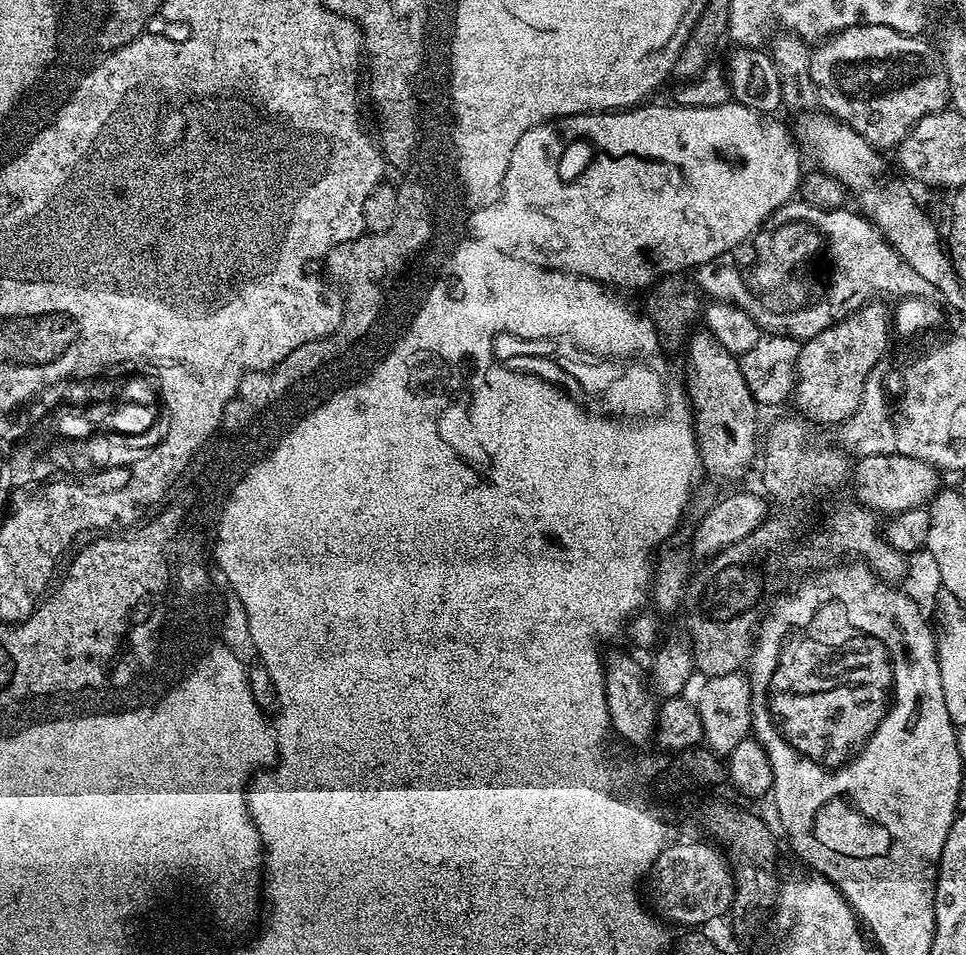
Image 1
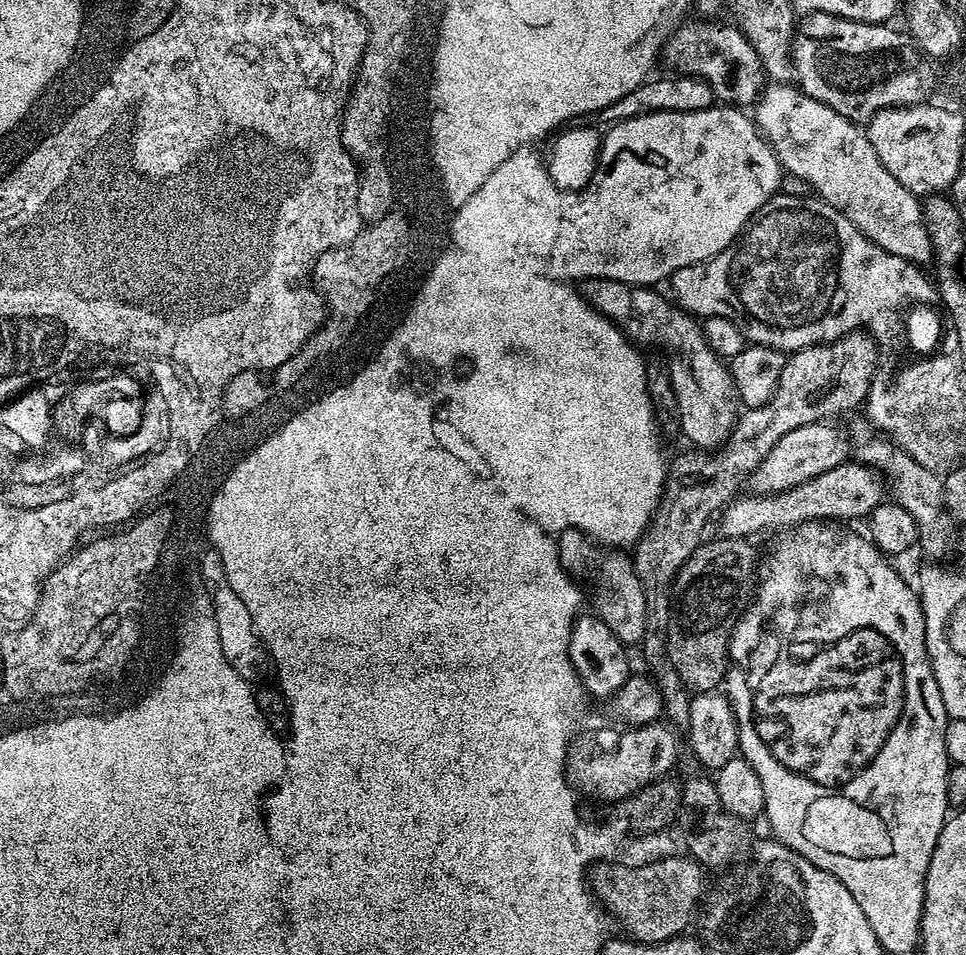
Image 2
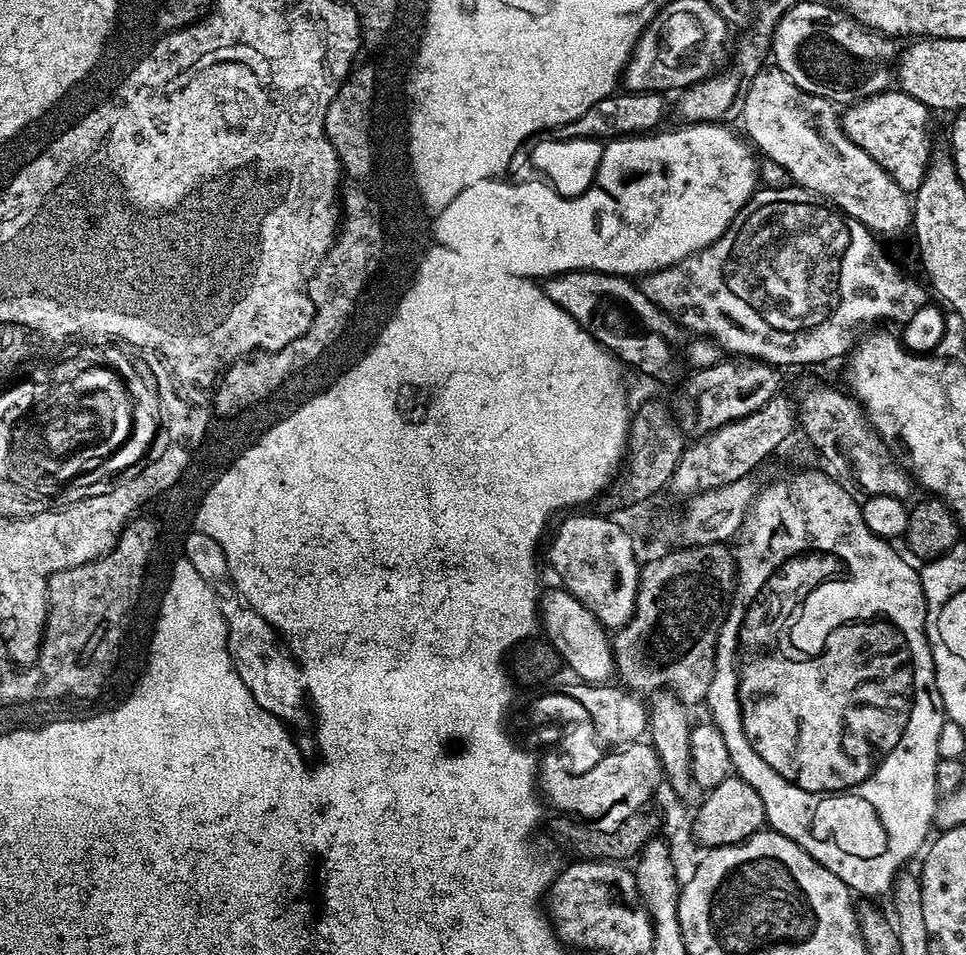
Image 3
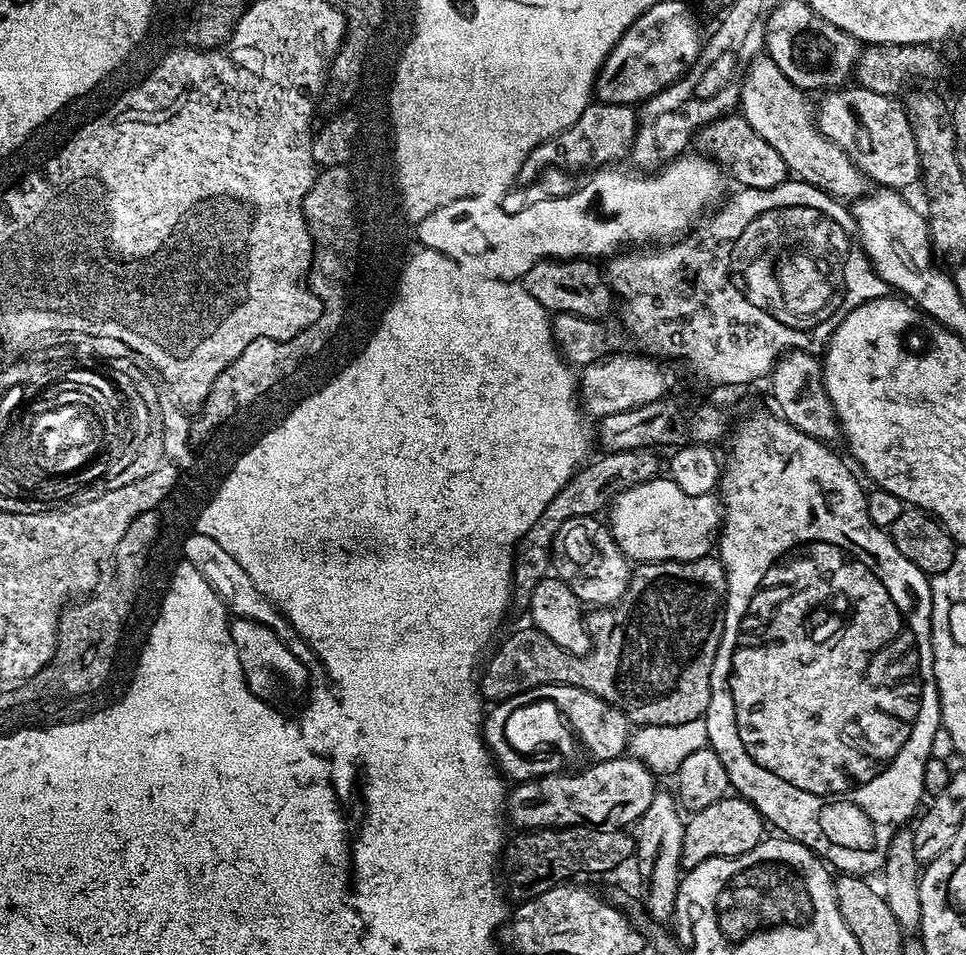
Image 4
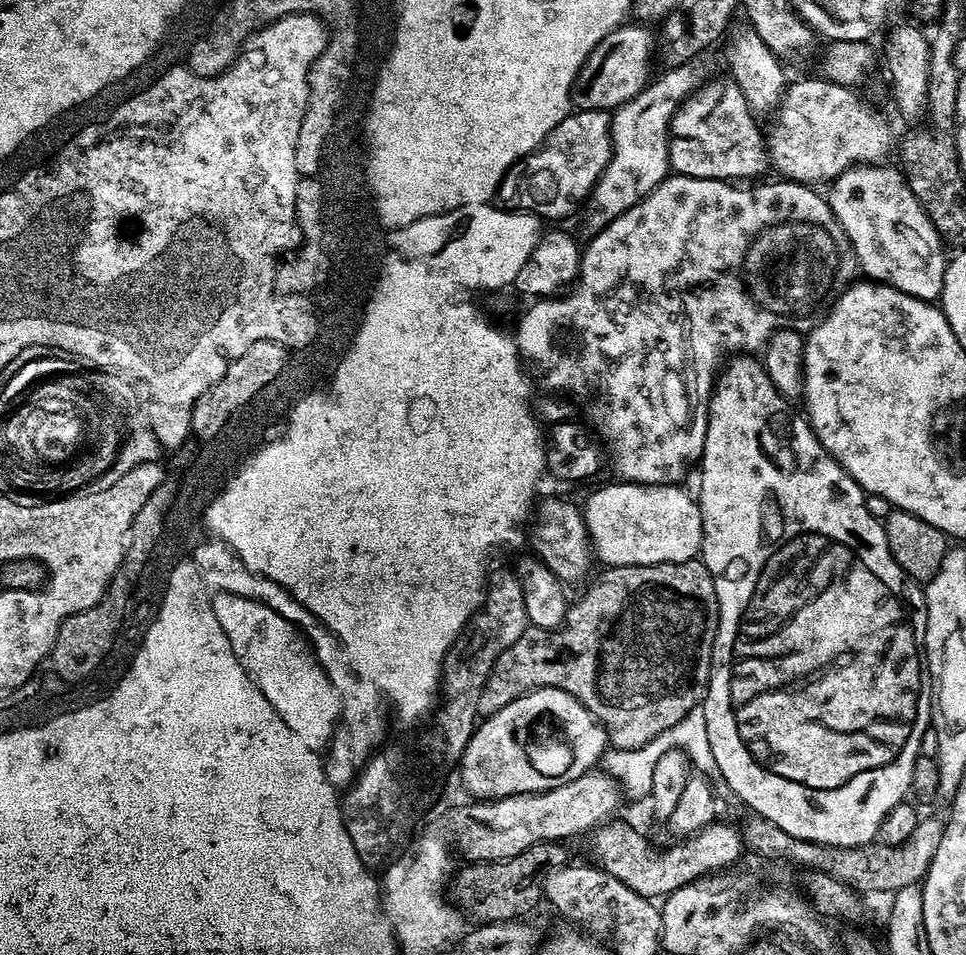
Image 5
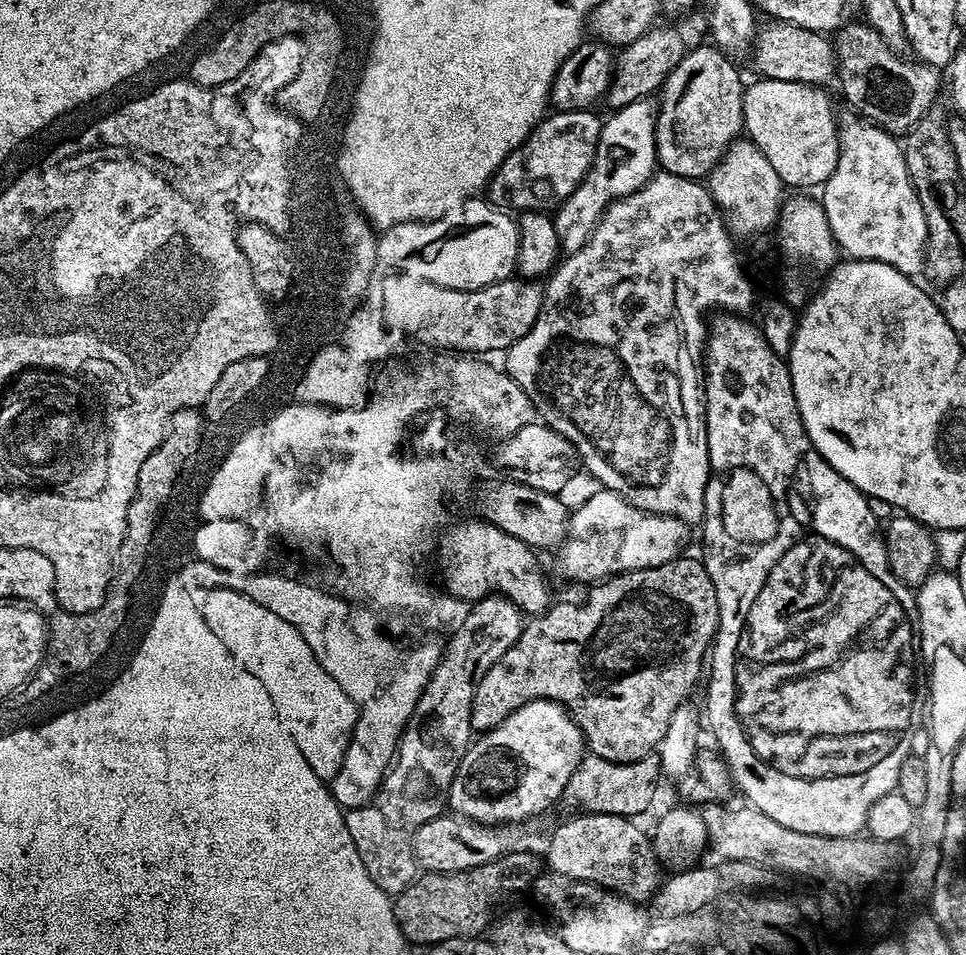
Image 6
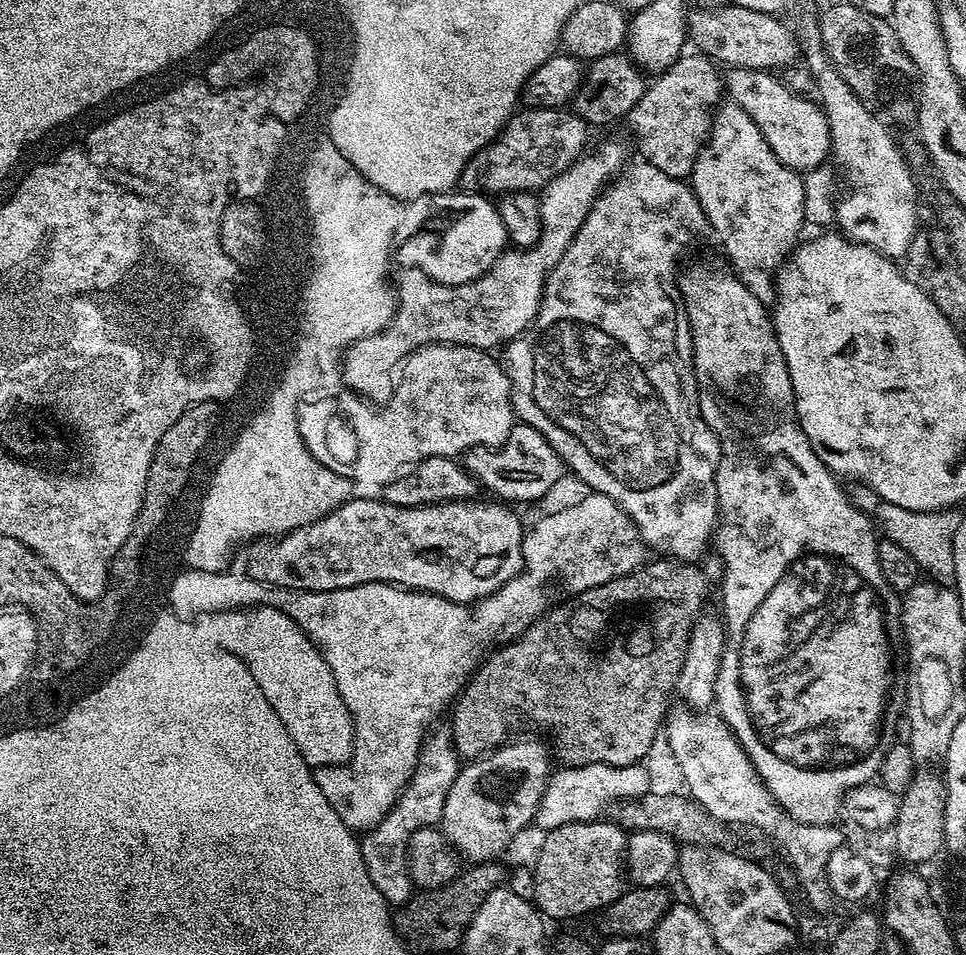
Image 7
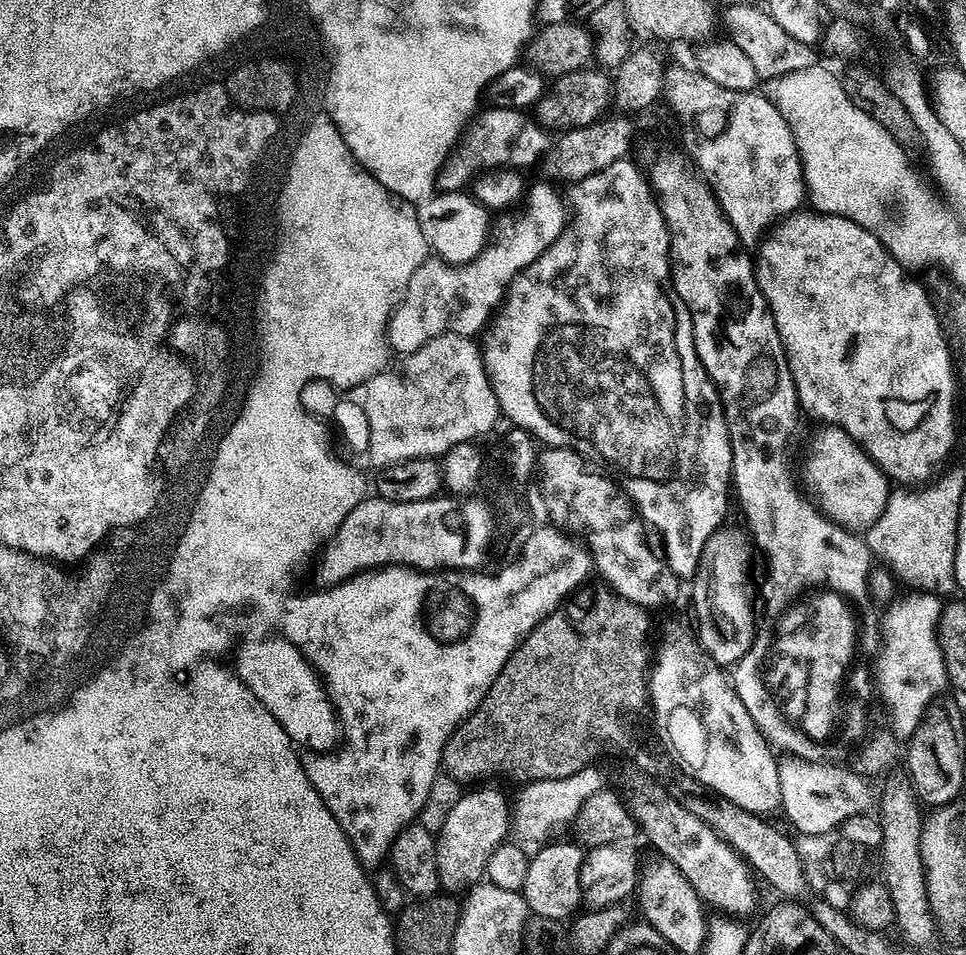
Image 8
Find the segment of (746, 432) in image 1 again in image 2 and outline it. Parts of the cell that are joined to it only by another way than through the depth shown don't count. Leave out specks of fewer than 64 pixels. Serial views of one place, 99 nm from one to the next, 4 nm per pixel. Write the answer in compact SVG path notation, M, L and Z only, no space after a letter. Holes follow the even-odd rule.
M606 278L585 280L582 284L584 299L613 323L620 324L633 343L644 348L648 344L670 348L668 370L680 428L697 449L715 450L728 440L739 420L739 392L731 369L708 345L703 325L691 313L685 312L671 299L668 301L659 296L656 291L652 286L637 286Z

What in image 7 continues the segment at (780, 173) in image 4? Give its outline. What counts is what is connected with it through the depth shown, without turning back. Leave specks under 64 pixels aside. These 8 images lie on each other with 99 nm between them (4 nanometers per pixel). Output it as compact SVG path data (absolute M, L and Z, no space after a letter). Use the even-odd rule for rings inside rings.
M692 52L681 56L674 66L653 80L634 109L628 112L626 124L638 140L645 163L657 166L664 174L684 180L691 175L697 154L711 133L714 109L724 94L723 79L713 61Z

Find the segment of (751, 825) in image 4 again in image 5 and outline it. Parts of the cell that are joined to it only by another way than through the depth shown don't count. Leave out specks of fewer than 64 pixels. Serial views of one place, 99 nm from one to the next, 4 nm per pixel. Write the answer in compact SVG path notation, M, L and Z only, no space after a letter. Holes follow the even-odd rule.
M613 818L607 824L600 825L587 837L588 848L592 851L594 864L602 871L608 871L625 883L630 890L649 898L663 898L674 890L687 884L695 884L697 880L728 870L745 851L744 838L739 827L732 824L713 822L705 826L701 832L687 837L683 842L676 842L673 848L659 852L650 841L636 828L623 824L620 818Z

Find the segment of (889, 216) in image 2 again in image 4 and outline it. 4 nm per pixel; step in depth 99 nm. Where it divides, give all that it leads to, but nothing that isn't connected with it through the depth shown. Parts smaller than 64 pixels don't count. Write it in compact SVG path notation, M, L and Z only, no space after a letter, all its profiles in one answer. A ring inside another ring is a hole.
M761 54L744 75L738 108L760 137L778 150L793 177L816 185L841 202L851 202L869 191L870 181L841 148L822 135L807 98L805 89L794 86L768 55Z

